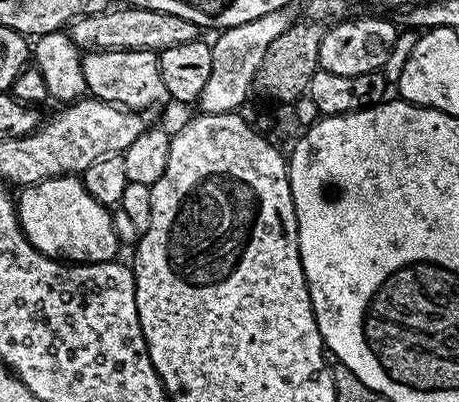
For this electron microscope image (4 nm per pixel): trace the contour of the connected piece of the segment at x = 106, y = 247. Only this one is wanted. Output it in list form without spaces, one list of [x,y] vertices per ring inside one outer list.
[[[76,176],[51,178],[36,182],[33,186],[23,187],[19,191],[16,203],[16,215],[20,217],[20,227],[25,236],[42,252],[51,258],[59,258],[73,264],[86,262],[111,262],[117,257],[116,229],[112,223],[113,211],[107,206],[98,204],[90,192],[86,192],[83,181]]]

